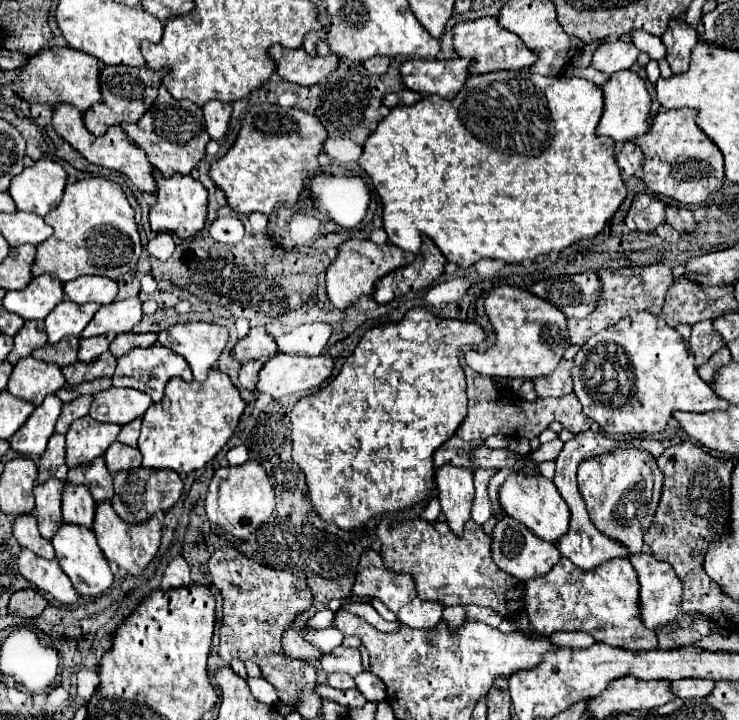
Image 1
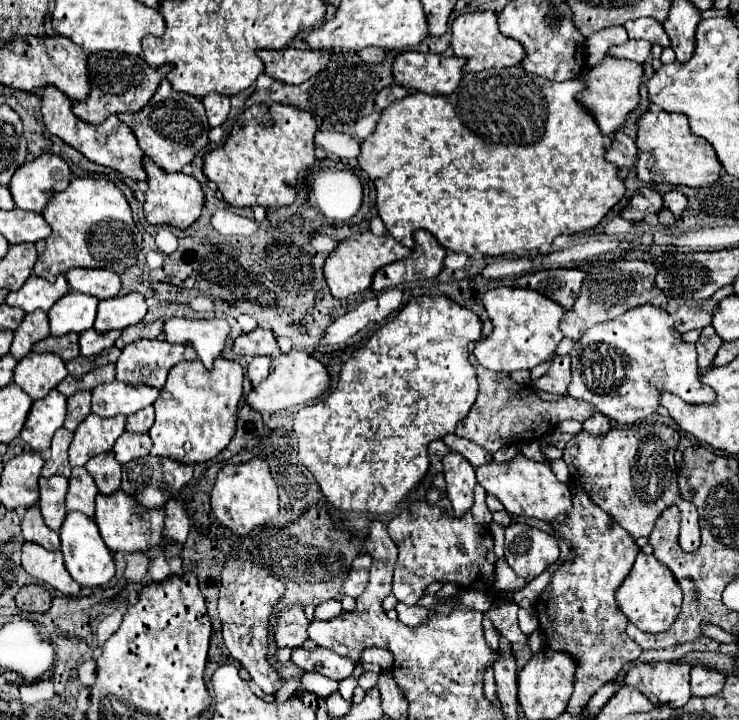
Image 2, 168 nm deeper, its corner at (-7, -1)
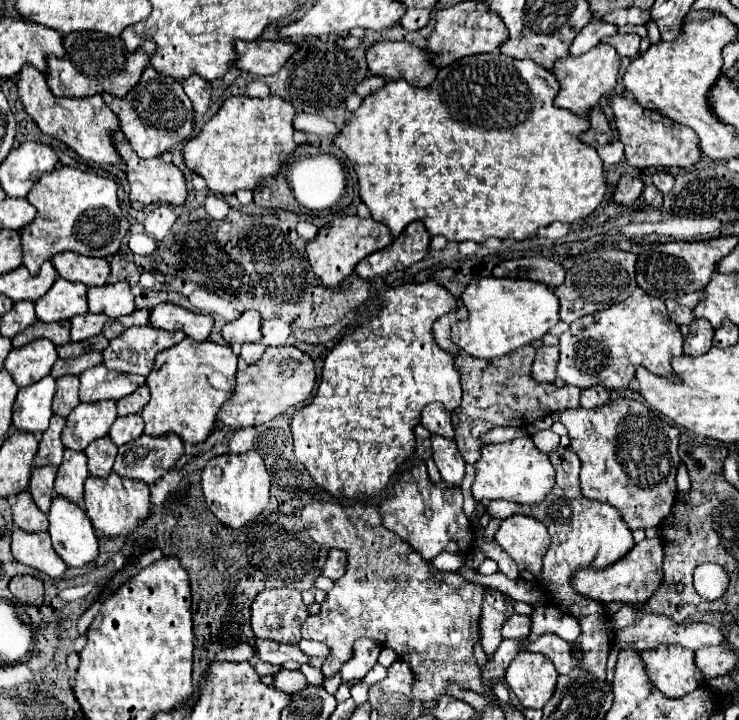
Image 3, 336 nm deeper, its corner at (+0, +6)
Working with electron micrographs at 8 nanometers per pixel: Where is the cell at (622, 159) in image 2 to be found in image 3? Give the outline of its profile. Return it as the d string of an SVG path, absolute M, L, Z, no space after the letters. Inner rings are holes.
M596 106L596 108L590 110L588 120L590 120L590 130L588 132L582 132L580 140L584 144L594 146L594 148L604 146L604 144L610 144L610 140L612 140L612 128L610 128L606 116L602 114L602 108L600 106Z

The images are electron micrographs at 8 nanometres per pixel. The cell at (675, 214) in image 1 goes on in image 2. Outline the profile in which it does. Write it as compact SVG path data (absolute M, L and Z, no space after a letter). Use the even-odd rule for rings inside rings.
M669 191L669 193L663 195L663 205L667 209L671 209L675 217L679 217L685 211L685 207L687 207L687 199L679 191Z

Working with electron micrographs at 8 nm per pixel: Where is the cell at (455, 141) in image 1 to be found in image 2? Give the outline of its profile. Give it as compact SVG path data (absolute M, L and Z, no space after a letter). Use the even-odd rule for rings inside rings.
M513 65L507 69L485 69L481 73L467 73L463 75L453 95L443 97L429 93L411 93L405 99L399 99L397 103L385 107L381 111L377 129L361 143L359 165L369 175L369 179L375 179L373 183L377 189L377 209L389 235L393 235L399 243L411 249L415 245L413 233L417 229L427 229L449 251L457 251L457 253L463 251L467 255L483 253L483 255L499 257L517 251L539 249L543 243L553 243L553 239L563 233L581 233L599 225L601 219L613 209L613 205L617 205L623 199L625 183L623 179L619 179L619 167L605 161L605 153L613 143L613 139L599 131L593 113L583 103L577 101L577 93L581 93L585 87L587 85L581 79L557 83L543 79L539 75L529 75L521 65Z

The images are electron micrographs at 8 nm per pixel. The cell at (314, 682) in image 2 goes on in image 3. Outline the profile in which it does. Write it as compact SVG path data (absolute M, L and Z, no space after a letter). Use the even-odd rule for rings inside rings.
M280 670L278 674L274 674L274 688L290 694L290 692L298 692L298 688L304 688L308 682L304 678L304 674L300 670Z

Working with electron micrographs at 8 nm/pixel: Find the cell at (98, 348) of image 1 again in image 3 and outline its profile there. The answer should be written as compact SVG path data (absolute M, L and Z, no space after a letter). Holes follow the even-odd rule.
M82 314L82 316L74 316L72 322L72 330L70 330L70 340L72 342L80 342L92 336L98 336L102 332L102 326L106 324L108 316L106 314Z

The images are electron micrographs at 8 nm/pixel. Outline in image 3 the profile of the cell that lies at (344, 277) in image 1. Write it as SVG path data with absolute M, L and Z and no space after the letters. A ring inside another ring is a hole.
M336 216L328 226L318 230L314 240L310 240L306 244L306 254L308 254L308 262L310 262L312 270L314 270L314 274L326 286L336 286L348 274L352 274L354 266L362 258L390 246L392 240L394 238L392 238L388 226L382 224L382 222L376 222L372 218L358 218L358 216Z

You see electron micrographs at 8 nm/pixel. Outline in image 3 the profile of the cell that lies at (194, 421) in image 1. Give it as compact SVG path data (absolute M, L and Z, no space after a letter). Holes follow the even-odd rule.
M184 338L180 344L160 352L154 360L152 372L146 376L150 402L140 412L146 424L144 432L150 436L174 432L186 444L204 442L212 432L220 406L232 398L236 362L238 356L230 346L212 340L196 344L194 340Z

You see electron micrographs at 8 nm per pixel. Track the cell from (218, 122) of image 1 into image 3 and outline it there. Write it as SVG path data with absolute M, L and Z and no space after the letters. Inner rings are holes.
M192 74L186 80L182 80L182 88L184 88L186 96L192 100L194 110L204 114L208 110L208 106L210 106L210 94L212 94L210 82L200 78L198 74Z

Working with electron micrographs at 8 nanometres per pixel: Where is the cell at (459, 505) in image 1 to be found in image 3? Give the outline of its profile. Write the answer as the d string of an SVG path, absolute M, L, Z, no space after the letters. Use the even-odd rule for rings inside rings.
M432 434L432 458L442 474L442 480L450 486L460 486L464 478L464 460L456 448L456 442L438 434Z

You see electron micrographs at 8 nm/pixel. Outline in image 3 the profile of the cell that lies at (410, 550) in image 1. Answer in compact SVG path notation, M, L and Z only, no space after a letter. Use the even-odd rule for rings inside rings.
M418 464L410 470L406 470L392 488L392 494L382 500L380 514L384 520L384 526L392 532L396 532L402 540L406 540L422 558L432 560L440 552L456 552L464 554L464 548L472 548L472 526L462 510L462 492L460 488L450 488L440 482L430 482L426 464Z

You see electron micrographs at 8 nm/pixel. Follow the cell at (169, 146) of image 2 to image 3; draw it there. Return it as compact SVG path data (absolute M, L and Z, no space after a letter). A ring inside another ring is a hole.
M148 66L138 84L124 96L116 98L112 94L102 94L106 106L116 114L120 120L120 130L130 142L132 150L138 152L142 158L154 158L168 152L174 144L186 142L192 134L192 120L194 110L190 104L190 98L184 94L178 80L170 76L162 76L152 66Z

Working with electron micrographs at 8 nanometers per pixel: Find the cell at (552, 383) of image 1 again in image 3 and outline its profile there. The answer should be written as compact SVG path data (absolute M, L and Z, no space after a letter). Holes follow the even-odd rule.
M542 346L536 350L532 364L532 376L538 382L554 382L558 362L558 346Z

